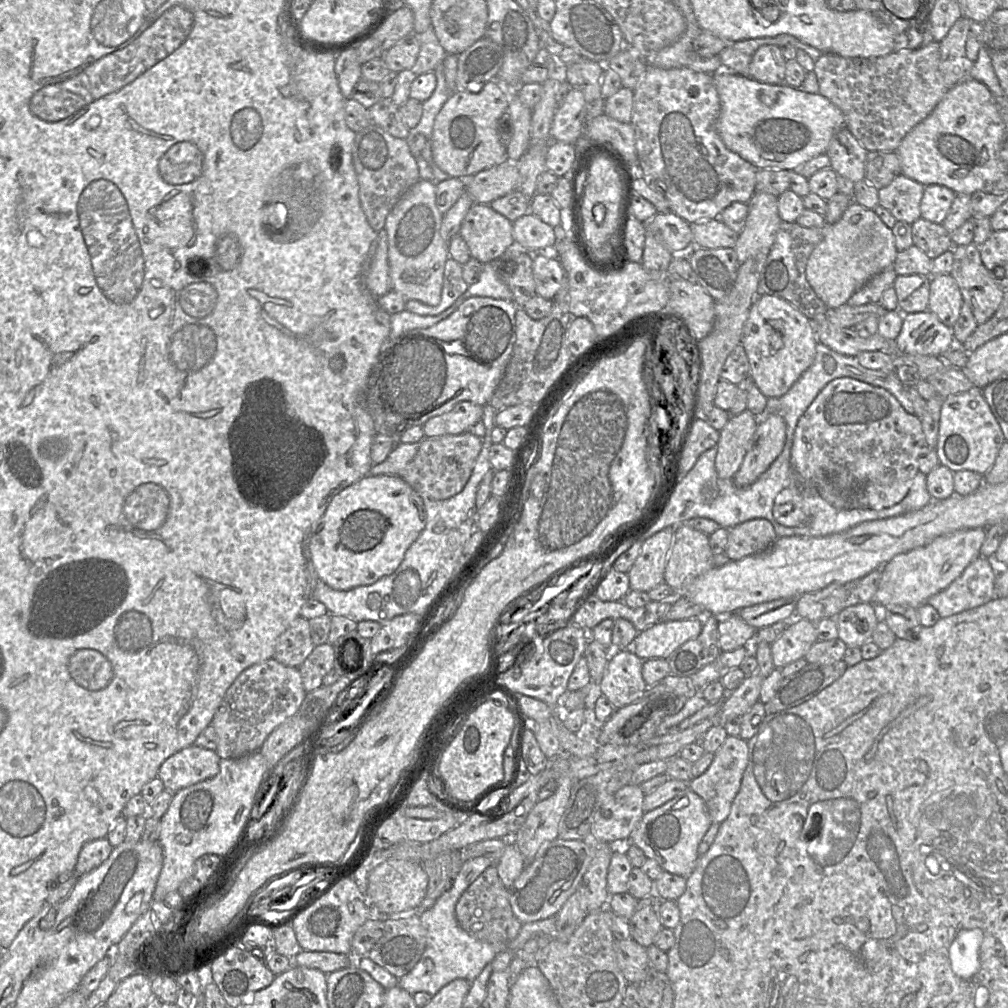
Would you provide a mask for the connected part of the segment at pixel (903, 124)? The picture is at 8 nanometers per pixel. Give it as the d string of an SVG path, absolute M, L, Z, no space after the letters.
M940 43L874 58L822 53L814 61L819 93L843 113L845 127L867 151L896 151L903 138L942 100L948 87L939 69Z

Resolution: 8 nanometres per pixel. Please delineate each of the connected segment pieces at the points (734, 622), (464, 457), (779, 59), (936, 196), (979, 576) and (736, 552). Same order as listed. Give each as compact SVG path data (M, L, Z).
M737 613L719 618L719 647L722 652L751 646L757 629L747 624Z
M469 432L424 438L417 454L401 471L400 477L419 496L430 500L449 499L460 493L467 484L481 449L482 439Z
M773 44L760 46L753 54L747 69L747 77L758 82L785 84L786 60L780 47Z
M926 185L920 202L921 218L942 224L950 210L955 195L956 193L952 189L944 185Z
M977 557L947 588L933 595L926 602L937 610L941 618L979 607L995 598L997 574L987 558Z
M748 520L729 529L725 554L730 560L740 560L766 550L776 539L777 534L768 520Z

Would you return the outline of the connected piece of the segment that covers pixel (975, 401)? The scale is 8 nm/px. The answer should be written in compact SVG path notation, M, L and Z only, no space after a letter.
M982 389L943 397L940 412L938 445L939 462L951 471L970 470L984 476L994 465L1006 441L1002 429L982 394Z

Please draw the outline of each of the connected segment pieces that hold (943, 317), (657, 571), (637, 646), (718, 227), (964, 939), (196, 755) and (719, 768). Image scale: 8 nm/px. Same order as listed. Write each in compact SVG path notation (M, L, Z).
M950 273L931 276L928 310L946 326L952 327L960 315L963 298Z
M666 527L646 539L627 572L630 590L649 592L664 582L664 569L675 527Z
M703 619L659 621L637 633L632 651L641 659L667 659L679 646L697 637Z
M718 218L692 223L693 246L701 248L734 248L738 234Z
M969 929L960 932L949 948L952 971L962 979L974 978L979 972L983 932Z
M188 746L173 754L159 768L159 778L164 790L172 793L213 778L219 772L220 758L215 751Z
M730 736L714 753L710 766L700 776L693 778L688 787L705 802L712 823L721 824L728 816L730 807L739 788L744 770L748 763L748 744L739 736Z

